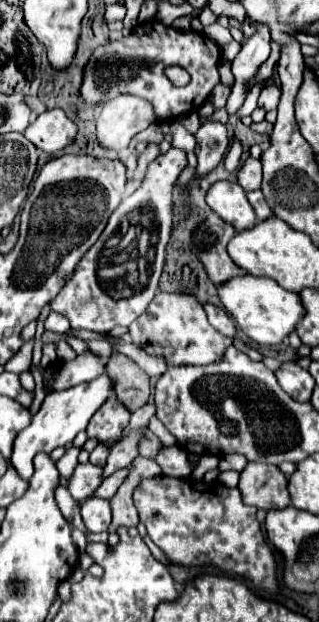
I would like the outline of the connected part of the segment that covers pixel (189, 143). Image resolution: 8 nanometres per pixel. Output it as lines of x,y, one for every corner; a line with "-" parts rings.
171,121
171,123
167,123
167,125
169,125
169,127
167,127
165,131
171,131
171,133
173,133
173,143
171,143
171,145
183,147
187,153
195,149
195,137
193,137
189,131
185,131
185,127
183,127
181,123

